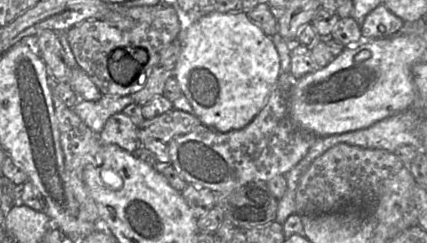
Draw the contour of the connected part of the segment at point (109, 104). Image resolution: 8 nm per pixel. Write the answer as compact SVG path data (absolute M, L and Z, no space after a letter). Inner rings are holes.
M103 95L98 101L79 99L72 110L94 132L100 134L107 120L133 103L132 95Z

